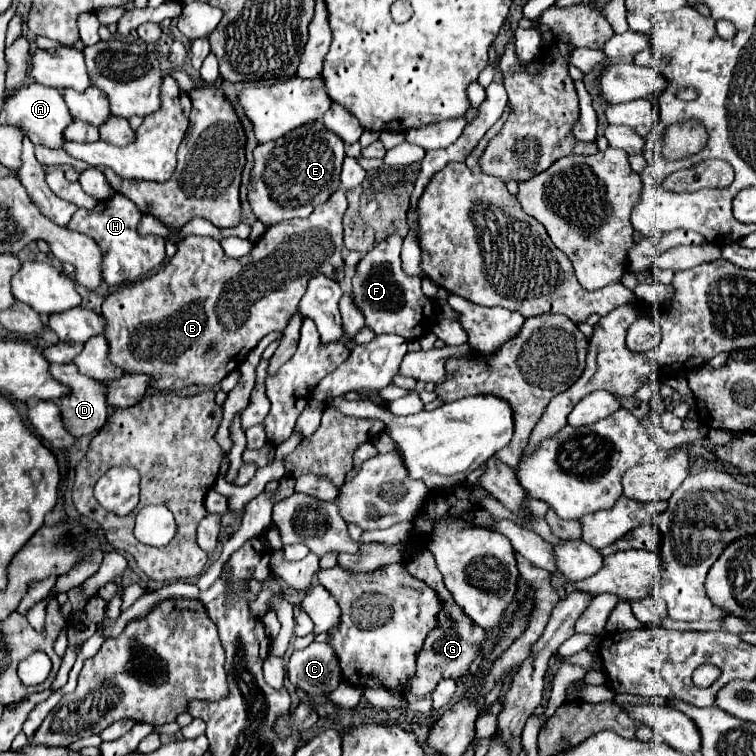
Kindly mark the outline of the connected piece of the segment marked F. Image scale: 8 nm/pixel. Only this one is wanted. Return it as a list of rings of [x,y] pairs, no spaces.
[[[391,234],[383,242],[375,244],[371,252],[367,252],[353,276],[353,290],[351,298],[353,304],[363,312],[365,326],[371,328],[377,336],[379,334],[399,334],[407,340],[415,340],[415,326],[423,326],[431,322],[433,316],[433,302],[429,302],[429,310],[425,302],[429,300],[421,292],[421,276],[409,276],[401,268],[401,244],[403,238],[399,234]]]

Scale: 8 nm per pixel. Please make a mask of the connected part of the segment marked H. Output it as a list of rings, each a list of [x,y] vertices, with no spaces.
[[[115,194],[113,198],[99,202],[93,210],[79,208],[67,226],[75,232],[89,234],[99,244],[101,254],[103,254],[103,262],[101,262],[103,274],[101,276],[109,286],[131,284],[139,276],[157,268],[165,260],[165,240],[155,238],[155,236],[139,238],[139,234],[137,234],[139,218],[141,218],[141,210],[137,210],[137,206],[133,202],[129,202],[129,198],[125,198],[123,194]]]

